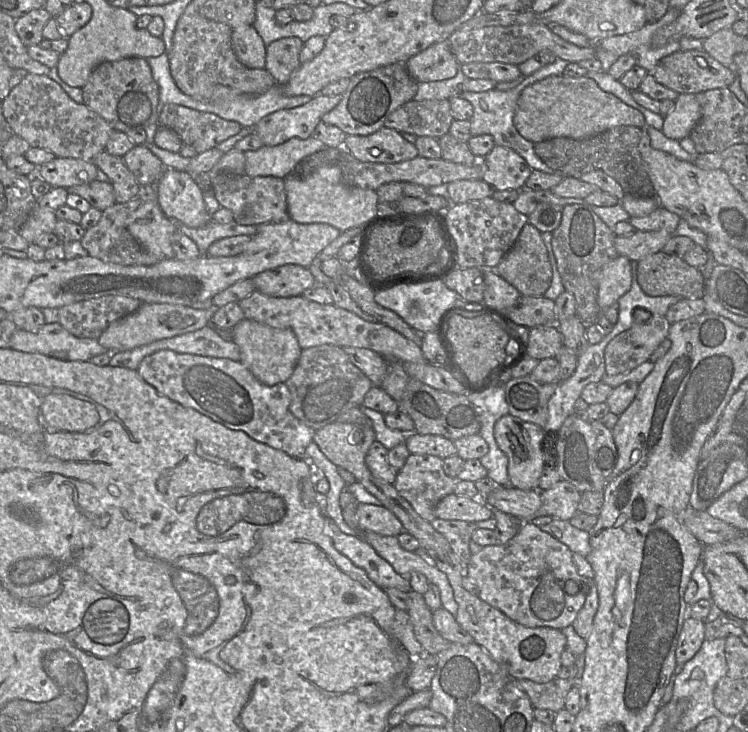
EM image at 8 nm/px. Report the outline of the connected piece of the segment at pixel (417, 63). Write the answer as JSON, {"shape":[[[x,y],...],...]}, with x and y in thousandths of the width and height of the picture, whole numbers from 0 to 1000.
{"shape":[[[599,55],[575,61],[541,86],[545,100],[557,112],[588,111],[610,102],[610,83]]]}

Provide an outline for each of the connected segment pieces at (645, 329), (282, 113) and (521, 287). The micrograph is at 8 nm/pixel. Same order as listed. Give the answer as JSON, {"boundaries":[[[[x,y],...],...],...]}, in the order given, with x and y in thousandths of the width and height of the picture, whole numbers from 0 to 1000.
{"boundaries":[[[[873,432],[866,440],[849,443],[820,462],[807,480],[809,511],[840,510],[868,492],[893,460],[896,441],[889,432]]],[[[424,128],[413,139],[388,149],[377,149],[352,160],[340,173],[354,199],[369,199],[389,189],[410,190],[432,157],[456,138],[457,130]]],[[[709,305],[697,314],[690,331],[672,351],[662,372],[683,388],[698,404],[725,406],[738,384],[738,367],[723,317]]]]}

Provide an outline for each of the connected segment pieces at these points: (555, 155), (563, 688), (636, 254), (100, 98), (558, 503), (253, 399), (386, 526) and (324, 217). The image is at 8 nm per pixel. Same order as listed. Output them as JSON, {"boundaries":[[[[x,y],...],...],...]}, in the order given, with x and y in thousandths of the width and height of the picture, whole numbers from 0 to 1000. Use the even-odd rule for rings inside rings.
{"boundaries":[[[[828,172],[785,190],[742,187],[714,195],[715,210],[735,230],[751,235],[751,240],[775,243],[779,238],[803,232],[821,243],[836,265],[849,269],[876,269],[866,227],[860,219],[853,197],[858,175]]],[[[743,925],[730,933],[717,933],[707,928],[693,929],[697,940],[707,951],[714,967],[746,973],[755,967],[755,956],[765,940],[763,928]]],[[[889,314],[853,316],[842,321],[824,322],[821,337],[826,348],[853,358],[861,351],[885,342],[898,320]]],[[[176,78],[138,85],[120,101],[110,120],[112,142],[135,158],[151,178],[170,182],[178,176],[211,172],[213,117],[194,79]]],[[[749,656],[735,668],[722,671],[723,693],[713,705],[737,705],[761,712],[773,701],[775,675],[765,661]]],[[[213,478],[195,486],[182,507],[213,538],[247,556],[263,560],[303,585],[325,589],[337,600],[377,615],[392,626],[408,626],[409,612],[418,602],[422,587],[396,571],[386,559],[389,537],[384,526],[373,523],[357,527],[346,522],[321,493]]],[[[479,687],[476,702],[481,725],[529,734],[540,725],[535,710],[511,689]]],[[[436,225],[416,236],[396,236],[394,230],[378,246],[385,296],[397,305],[434,305],[459,317],[481,311],[504,292],[507,273],[503,261],[463,251],[452,225]]]]}

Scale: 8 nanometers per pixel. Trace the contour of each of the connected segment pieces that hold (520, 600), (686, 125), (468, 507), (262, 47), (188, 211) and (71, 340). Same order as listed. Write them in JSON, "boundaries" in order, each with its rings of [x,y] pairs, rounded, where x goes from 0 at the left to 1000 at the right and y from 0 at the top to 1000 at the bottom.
{"boundaries":[[[[701,714],[691,730],[676,742],[646,746],[642,753],[631,757],[622,772],[620,787],[635,795],[642,818],[666,831],[691,851],[703,857],[738,857],[750,861],[765,854],[783,821],[789,794],[794,794],[773,784],[765,757],[755,743],[719,719]]],[[[908,128],[901,149],[888,160],[885,182],[896,190],[921,187],[939,158],[939,148],[928,128]]],[[[604,673],[584,689],[582,705],[594,710],[638,713],[659,706],[659,701],[643,682],[630,682]]],[[[338,34],[311,40],[310,64],[318,82],[329,92],[354,93],[356,61]]],[[[222,230],[207,251],[210,276],[222,296],[255,311],[266,311],[282,299],[274,275],[269,251],[247,234]]],[[[79,440],[60,441],[47,452],[23,449],[13,463],[13,475],[87,493],[120,493],[130,485],[147,482],[130,463],[104,462]]]]}

